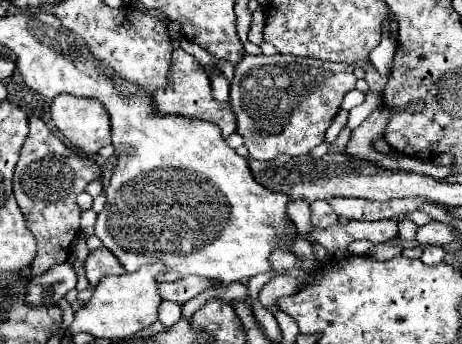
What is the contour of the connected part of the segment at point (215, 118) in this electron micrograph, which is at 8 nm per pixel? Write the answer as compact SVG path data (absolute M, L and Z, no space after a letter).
M182 48L174 50L172 54L172 66L170 66L170 74L168 74L168 84L162 90L156 90L154 94L154 106L160 114L180 114L186 118L200 118L200 120L208 120L216 126L220 126L222 136L230 136L232 132L236 132L236 120L234 120L234 112L230 102L218 102L212 96L212 86L206 74L206 68L190 54L186 54Z

